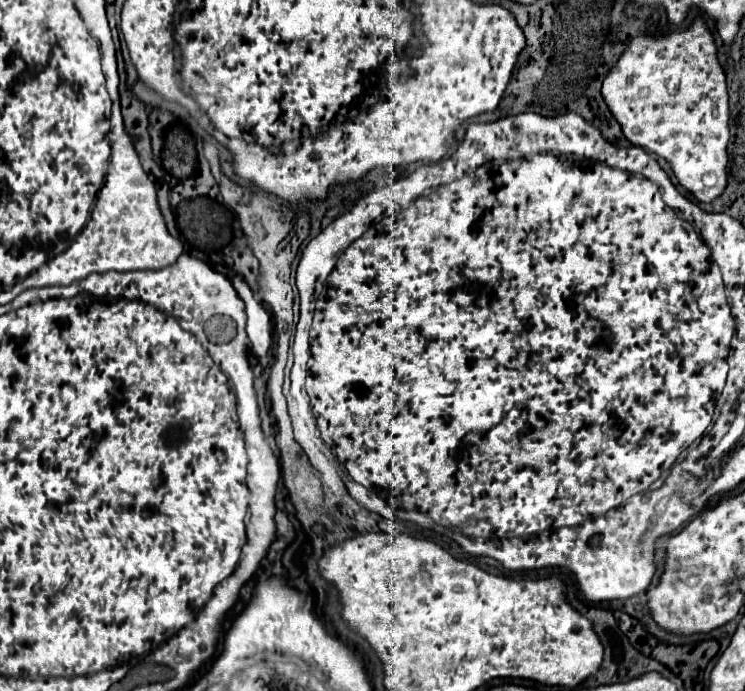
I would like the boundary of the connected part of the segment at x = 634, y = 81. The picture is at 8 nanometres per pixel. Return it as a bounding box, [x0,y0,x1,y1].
[603,18,729,202]

